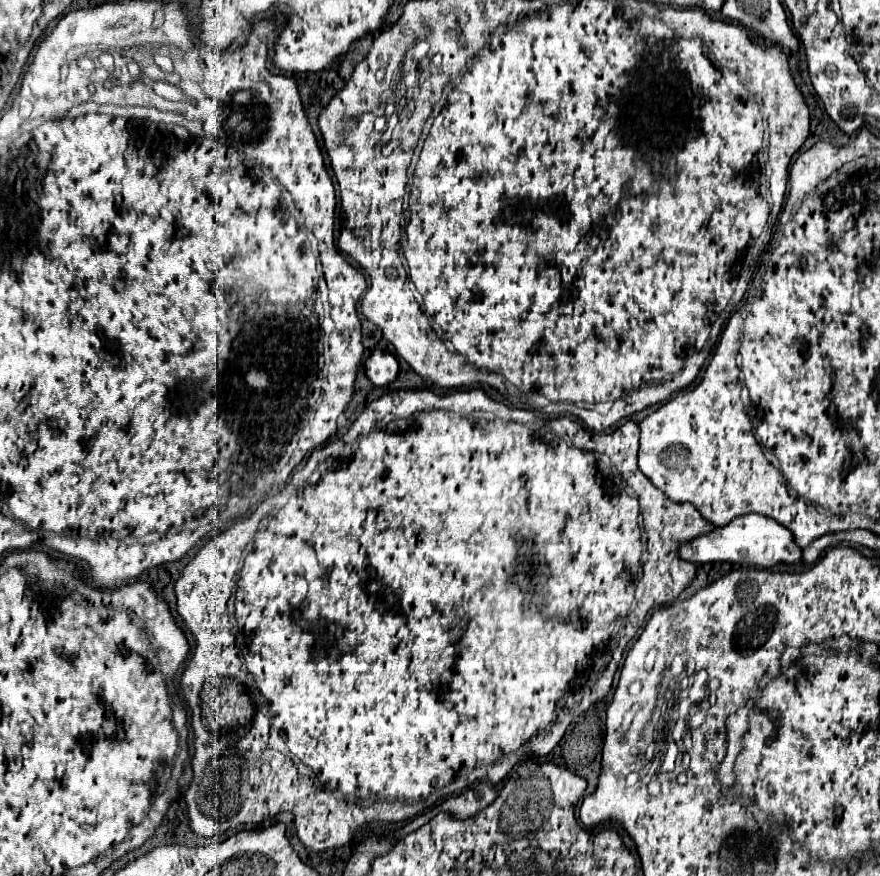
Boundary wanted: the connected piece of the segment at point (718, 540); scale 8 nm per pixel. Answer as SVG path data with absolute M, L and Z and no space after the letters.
M746 514L734 518L730 524L720 526L718 530L698 536L686 546L682 546L680 556L690 562L706 564L706 562L734 562L734 564L754 564L770 568L778 562L798 564L802 562L802 548L794 542L794 534L786 530L782 524L772 518L764 518L760 514Z

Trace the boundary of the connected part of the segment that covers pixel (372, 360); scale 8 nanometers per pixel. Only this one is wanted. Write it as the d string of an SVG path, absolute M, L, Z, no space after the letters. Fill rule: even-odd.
M374 350L372 356L366 360L366 376L376 386L388 386L398 378L400 366L394 354L384 350Z

